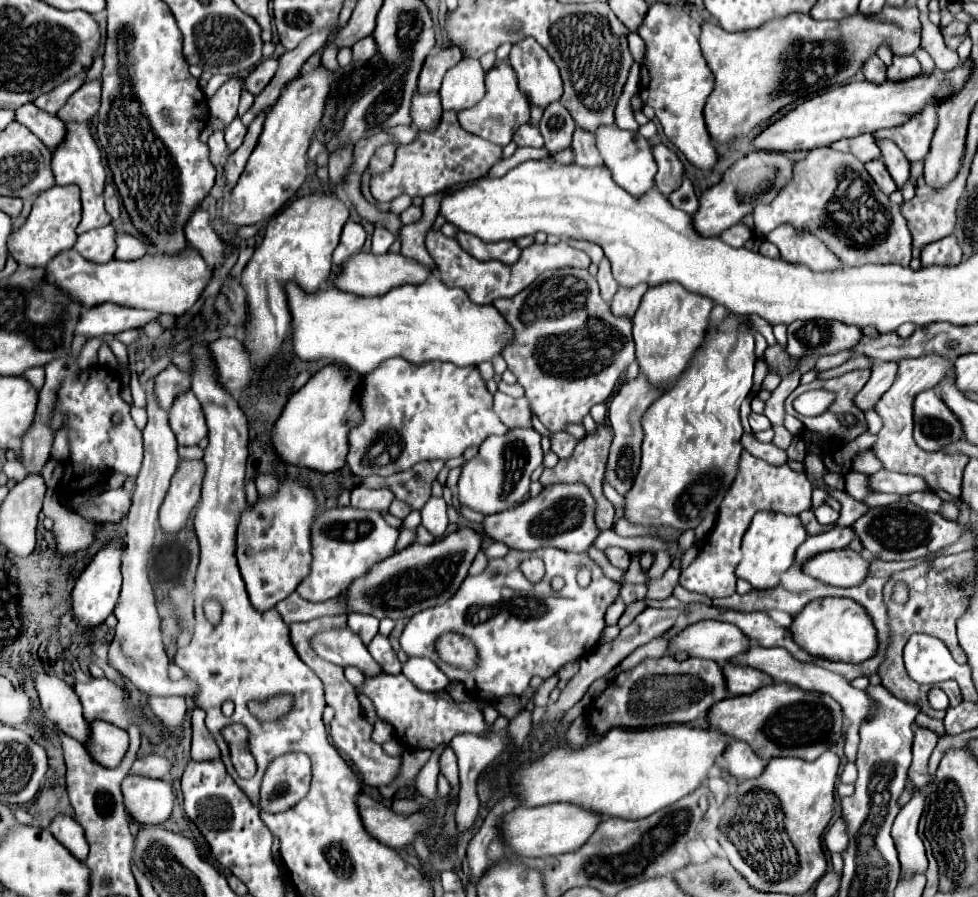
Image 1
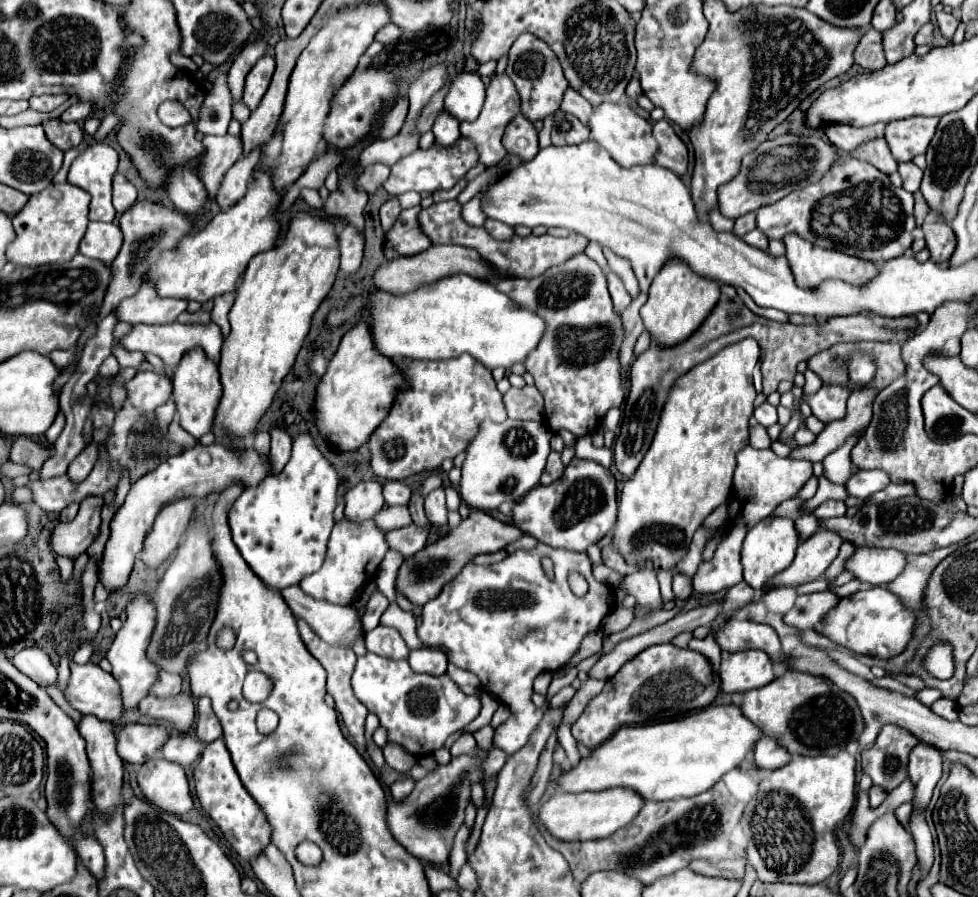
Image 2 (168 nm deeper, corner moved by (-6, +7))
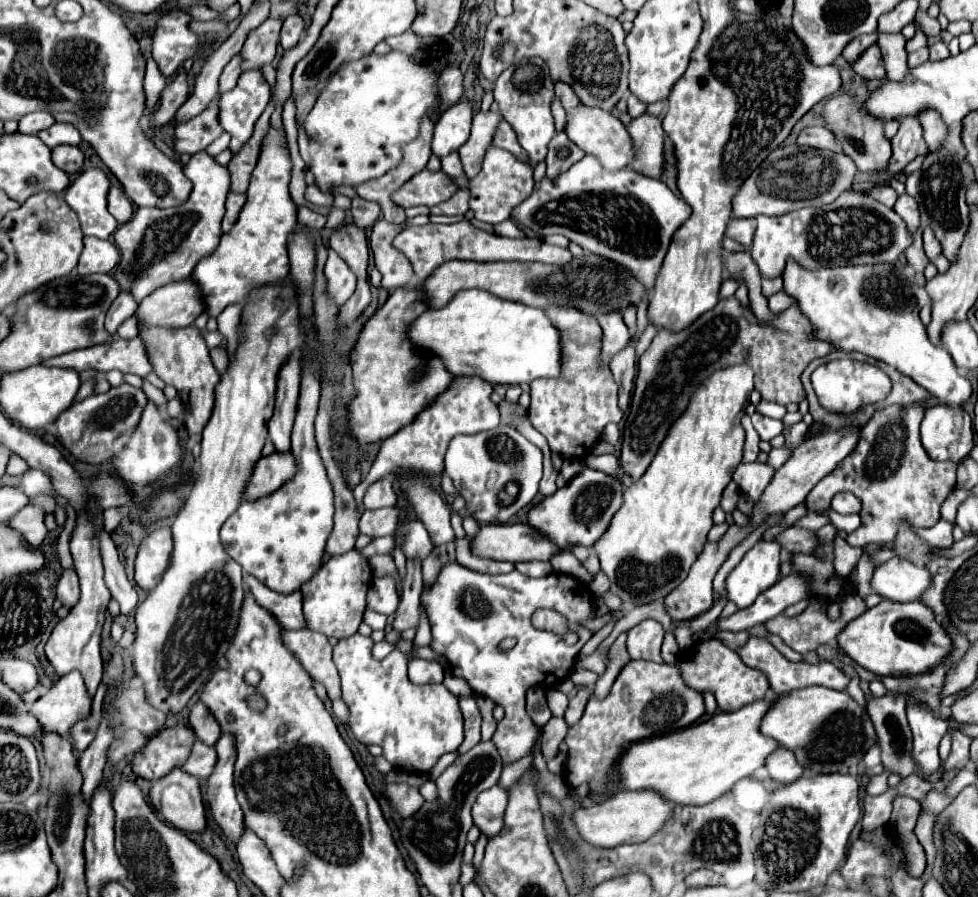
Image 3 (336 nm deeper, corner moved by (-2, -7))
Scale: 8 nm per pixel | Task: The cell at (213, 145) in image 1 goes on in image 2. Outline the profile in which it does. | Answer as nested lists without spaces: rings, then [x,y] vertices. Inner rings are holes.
[[[222,73],[214,79],[214,87],[206,93],[202,109],[198,113],[196,129],[202,135],[226,135],[228,123],[232,119],[232,93],[226,83],[226,75]]]

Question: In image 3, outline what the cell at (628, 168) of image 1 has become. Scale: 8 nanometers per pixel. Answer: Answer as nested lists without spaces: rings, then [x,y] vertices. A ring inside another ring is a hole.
[[[580,105],[572,115],[566,115],[566,135],[588,155],[594,155],[604,169],[608,171],[620,171],[632,165],[632,151],[634,151],[634,141],[628,133],[628,127],[614,117],[608,111],[600,111],[596,107],[584,107]]]

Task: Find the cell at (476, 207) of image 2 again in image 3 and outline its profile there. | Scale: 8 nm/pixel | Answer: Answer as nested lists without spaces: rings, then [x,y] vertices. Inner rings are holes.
[[[490,147],[482,171],[474,179],[470,179],[470,211],[474,211],[474,217],[478,221],[496,225],[508,219],[512,207],[516,207],[516,203],[522,203],[532,193],[532,187],[534,179],[532,179],[532,167],[528,163],[518,161],[504,149]]]

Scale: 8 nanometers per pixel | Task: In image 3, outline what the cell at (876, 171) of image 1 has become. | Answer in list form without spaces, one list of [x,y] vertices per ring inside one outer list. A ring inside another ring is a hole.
[[[834,95],[824,107],[824,119],[826,127],[836,135],[836,141],[842,145],[844,153],[856,163],[858,171],[868,173],[868,175],[878,175],[884,173],[892,155],[890,141],[882,133],[882,121],[870,117],[860,101],[854,101],[852,95]]]

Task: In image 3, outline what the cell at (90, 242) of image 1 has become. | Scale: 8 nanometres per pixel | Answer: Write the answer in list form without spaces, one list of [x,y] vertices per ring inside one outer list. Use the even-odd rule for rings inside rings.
[[[84,237],[84,251],[78,261],[78,273],[108,273],[120,261],[118,247],[108,239],[98,237]]]

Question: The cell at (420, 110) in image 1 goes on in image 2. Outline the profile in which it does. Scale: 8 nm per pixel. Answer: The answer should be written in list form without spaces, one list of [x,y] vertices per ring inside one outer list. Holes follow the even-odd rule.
[[[442,111],[440,117],[436,119],[434,127],[432,127],[432,131],[436,135],[436,143],[442,145],[442,147],[452,147],[458,141],[458,137],[460,137],[458,125],[460,123],[452,115],[448,115],[446,111]]]

